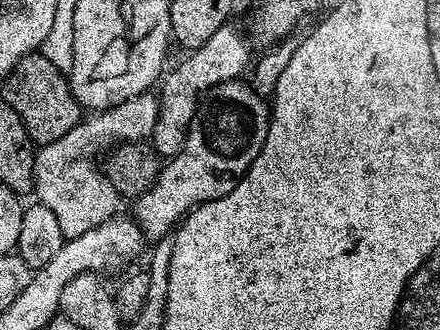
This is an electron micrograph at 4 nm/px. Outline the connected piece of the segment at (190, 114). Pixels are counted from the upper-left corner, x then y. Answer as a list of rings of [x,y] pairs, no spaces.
[[[234,24],[220,27],[203,46],[189,51],[185,55],[187,58],[170,75],[167,73],[161,79],[162,94],[158,98],[158,119],[152,135],[152,145],[163,159],[169,160],[182,153],[190,127],[196,122],[200,96],[216,84],[241,79],[245,70],[247,73],[252,62],[251,43],[243,31],[242,34]]]

